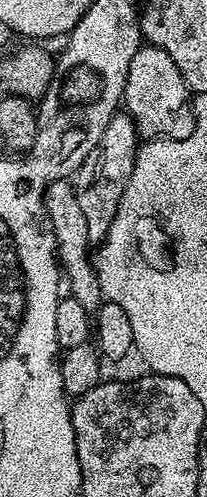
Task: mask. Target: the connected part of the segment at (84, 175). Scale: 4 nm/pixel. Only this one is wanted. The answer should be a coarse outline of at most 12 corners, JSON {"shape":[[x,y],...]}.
{"shape":[[130,115],[108,120],[72,175],[91,243],[105,239],[136,164]]}

